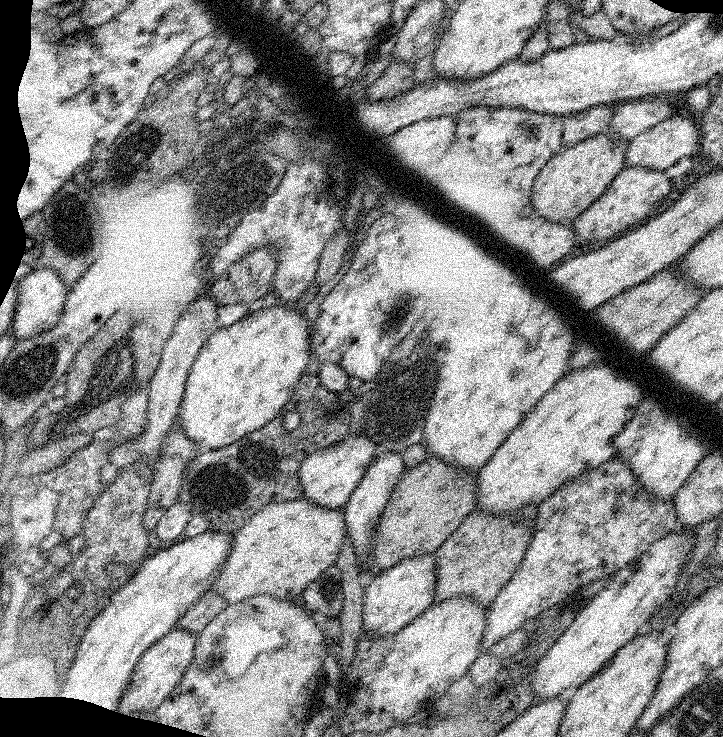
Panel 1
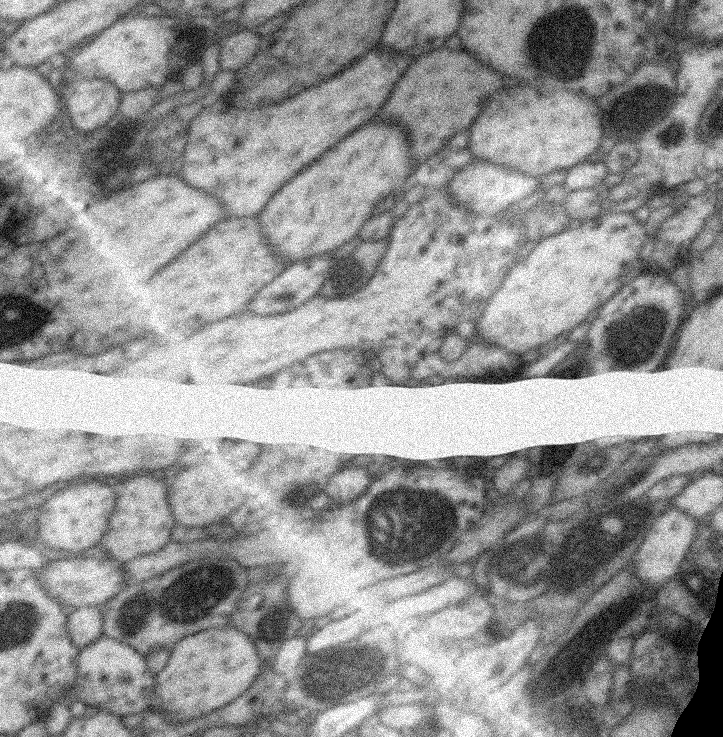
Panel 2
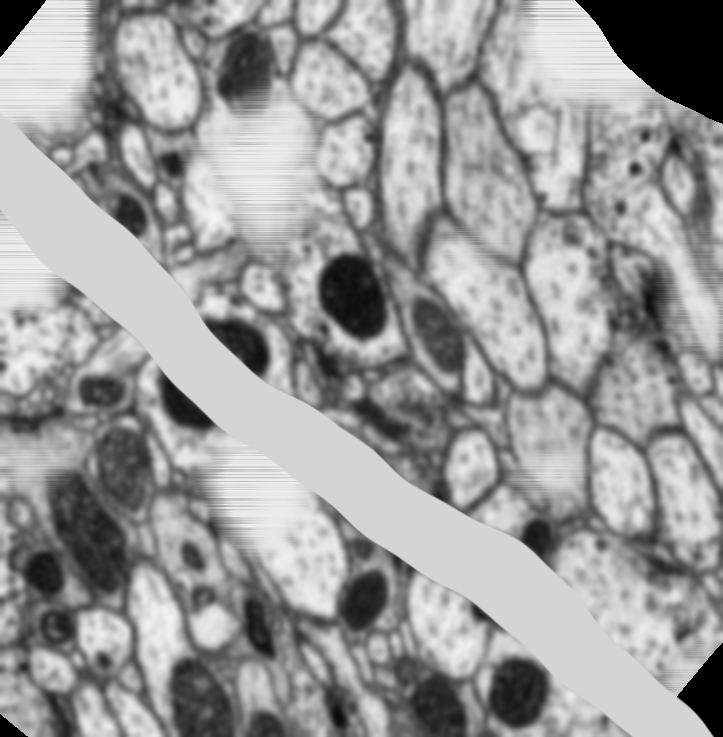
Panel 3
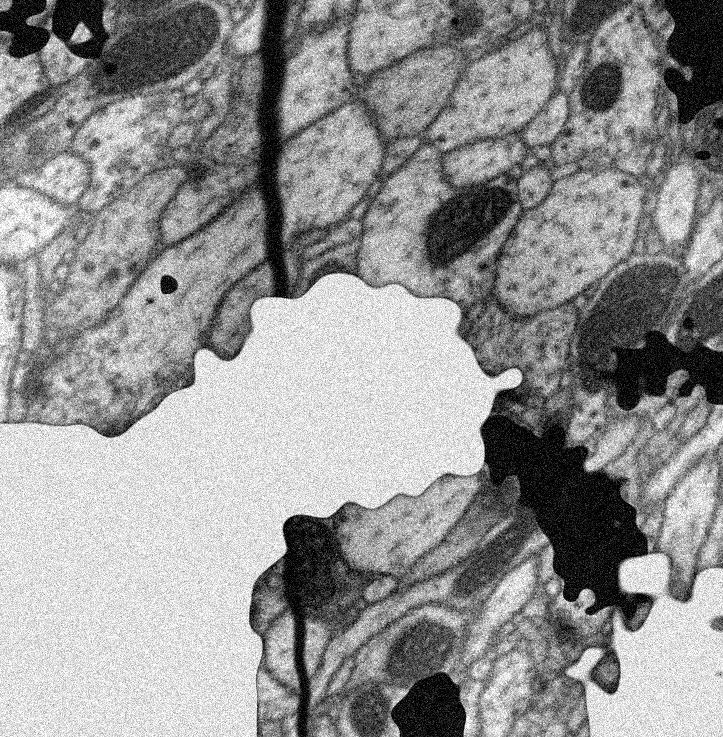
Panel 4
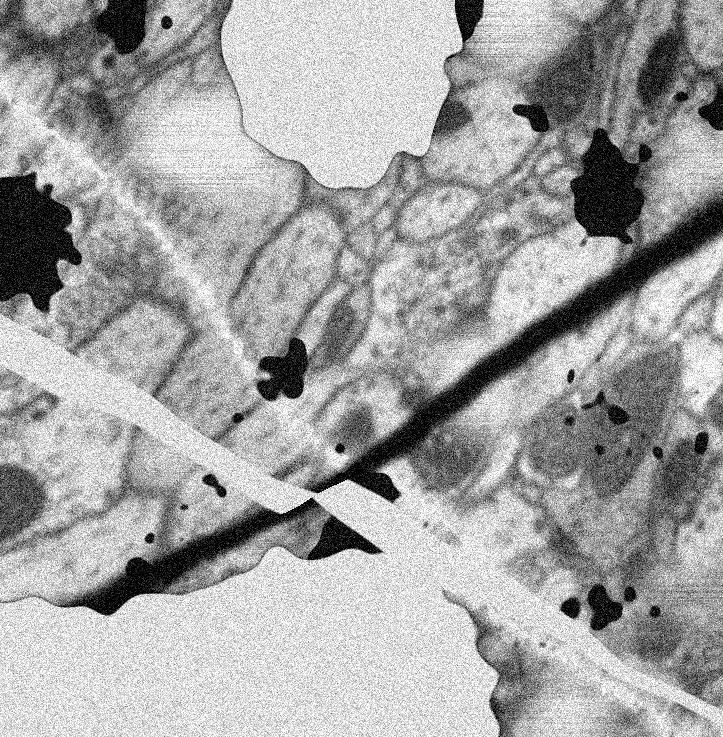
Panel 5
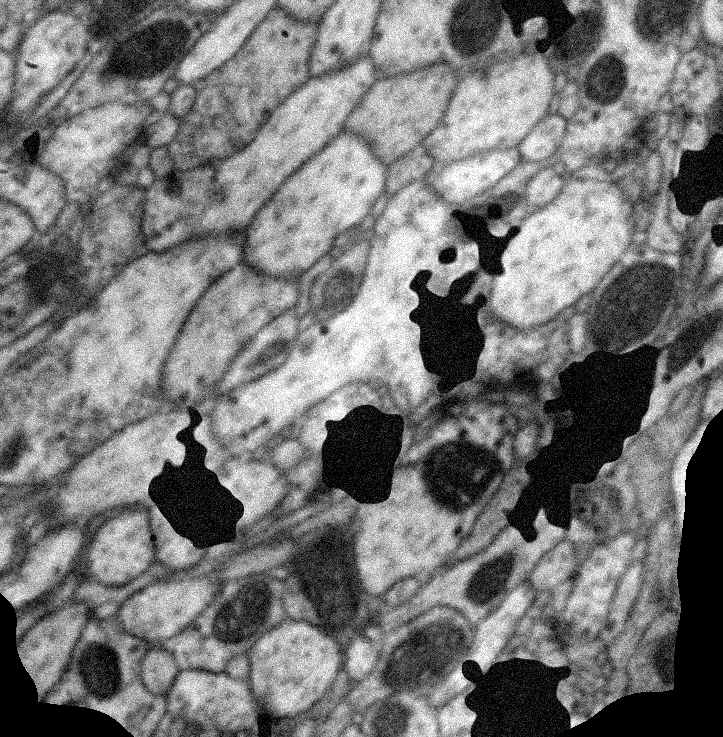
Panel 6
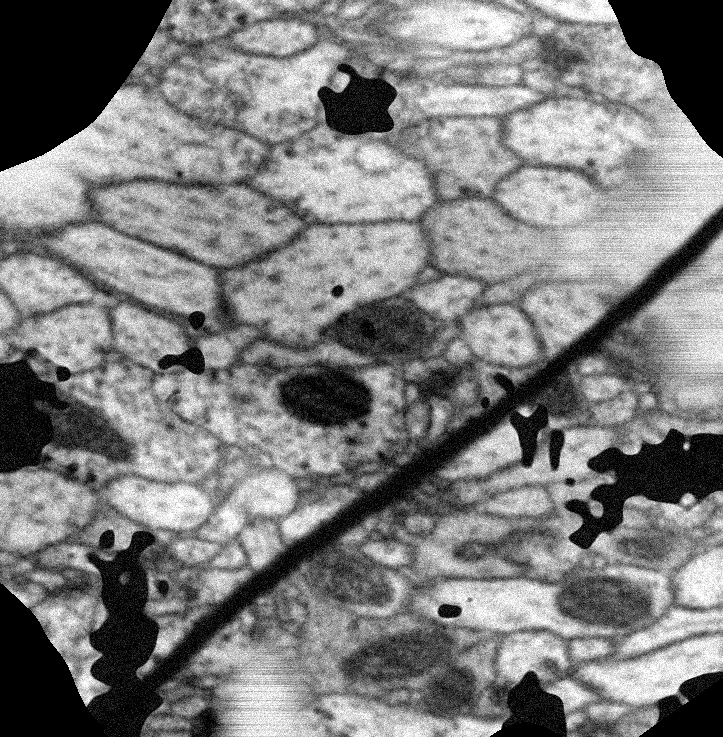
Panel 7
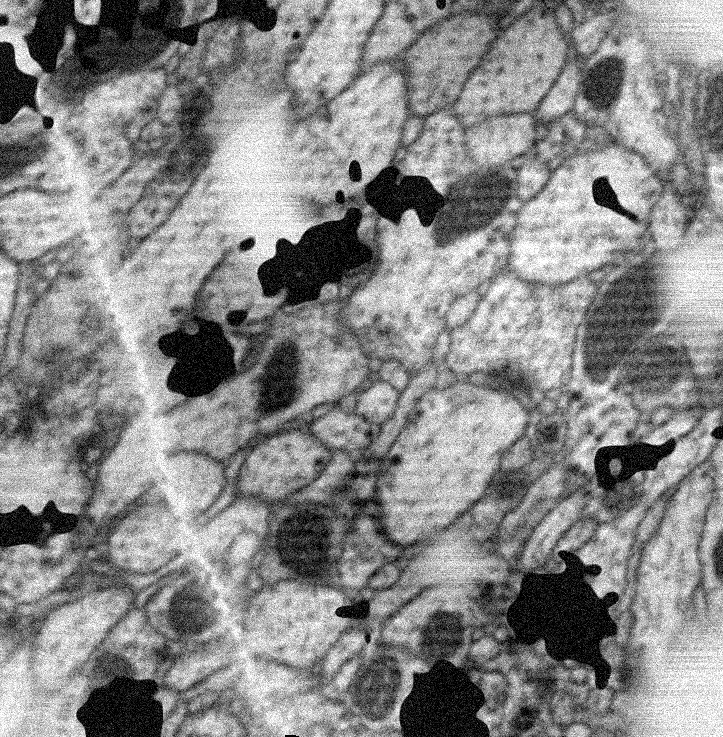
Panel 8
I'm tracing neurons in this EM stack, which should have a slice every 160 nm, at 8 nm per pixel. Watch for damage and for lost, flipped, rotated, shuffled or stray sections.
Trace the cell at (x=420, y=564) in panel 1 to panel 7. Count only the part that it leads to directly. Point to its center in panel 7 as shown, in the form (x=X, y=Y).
(x=538, y=196)

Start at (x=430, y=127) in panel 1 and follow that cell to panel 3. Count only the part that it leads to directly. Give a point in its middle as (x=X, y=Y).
(x=210, y=211)

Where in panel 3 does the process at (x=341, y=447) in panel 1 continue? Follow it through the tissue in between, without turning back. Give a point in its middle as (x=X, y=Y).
(x=470, y=464)

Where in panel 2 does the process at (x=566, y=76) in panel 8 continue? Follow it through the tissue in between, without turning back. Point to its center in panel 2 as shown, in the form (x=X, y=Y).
(x=584, y=176)

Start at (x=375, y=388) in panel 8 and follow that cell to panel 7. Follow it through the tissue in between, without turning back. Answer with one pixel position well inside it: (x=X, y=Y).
(x=271, y=494)

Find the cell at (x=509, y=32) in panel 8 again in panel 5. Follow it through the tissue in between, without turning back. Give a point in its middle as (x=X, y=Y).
(x=478, y=137)

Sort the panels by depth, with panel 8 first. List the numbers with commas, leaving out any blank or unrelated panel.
8, 4, 6, 2, 5, 3, 7, 1

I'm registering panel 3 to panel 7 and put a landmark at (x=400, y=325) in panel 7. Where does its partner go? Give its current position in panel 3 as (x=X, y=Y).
(x=446, y=353)

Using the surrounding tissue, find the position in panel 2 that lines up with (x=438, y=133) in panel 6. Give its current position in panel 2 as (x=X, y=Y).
(x=498, y=124)

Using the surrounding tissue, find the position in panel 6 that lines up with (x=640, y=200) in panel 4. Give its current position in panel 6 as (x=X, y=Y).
(x=646, y=200)

